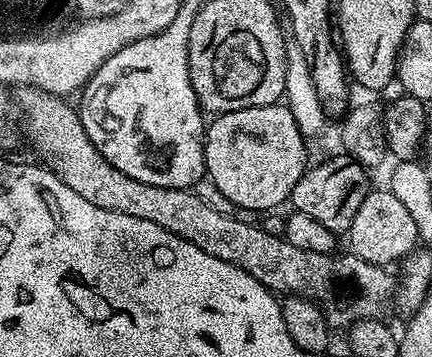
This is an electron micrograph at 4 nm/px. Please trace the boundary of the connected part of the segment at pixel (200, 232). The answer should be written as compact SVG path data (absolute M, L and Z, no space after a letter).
M29 86L19 87L17 92L16 108L22 111L22 120L26 123L24 136L38 151L37 159L55 172L68 190L76 190L76 194L92 202L92 206L100 206L100 210L112 210L116 214L128 214L144 222L156 222L156 226L164 226L164 230L192 242L192 246L200 246L204 254L212 254L212 258L240 266L240 270L252 274L256 282L275 294L305 296L317 302L326 315L327 324L334 330L349 329L358 320L381 317L390 299L393 296L395 299L395 277L393 280L383 265L364 262L364 258L353 254L338 256L292 246L285 235L277 237L268 234L257 223L238 221L228 214L212 210L191 189L136 182L136 178L128 178L128 174L116 170L116 166L112 166L112 162L108 162L108 158L92 146L92 138L88 138L73 103L66 104L70 102L63 97Z

